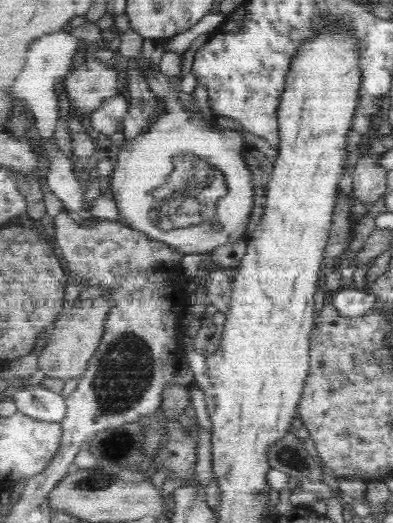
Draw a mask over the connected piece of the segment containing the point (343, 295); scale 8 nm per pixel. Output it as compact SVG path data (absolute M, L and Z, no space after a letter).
M341 287L331 302L342 317L355 318L370 311L377 297L358 287Z

